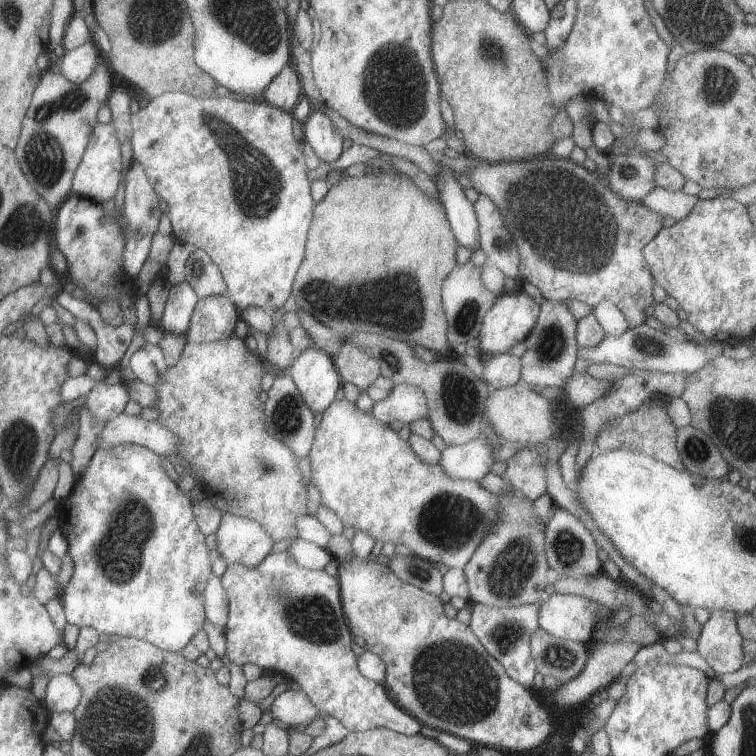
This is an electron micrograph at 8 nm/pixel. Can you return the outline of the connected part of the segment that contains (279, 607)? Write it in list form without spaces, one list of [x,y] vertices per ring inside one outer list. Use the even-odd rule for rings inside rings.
[[[284,550],[283,552],[268,554],[256,568],[244,566],[243,564],[229,564],[226,572],[221,576],[221,579],[224,590],[228,595],[229,608],[229,617],[224,627],[227,638],[226,663],[231,661],[231,664],[236,664],[241,667],[246,663],[256,664],[256,666],[260,666],[265,672],[274,674],[275,677],[285,675],[291,678],[294,682],[298,682],[298,684],[302,686],[302,691],[308,695],[308,698],[312,700],[312,704],[318,708],[319,712],[326,712],[330,716],[337,718],[349,731],[368,731],[374,730],[375,728],[389,728],[394,732],[408,736],[422,732],[423,723],[396,703],[384,684],[381,685],[366,678],[360,670],[358,670],[356,655],[352,651],[354,636],[350,632],[350,627],[345,618],[338,578],[330,576],[325,570],[308,570],[307,568],[302,568],[300,564],[296,564],[296,560],[292,558],[292,554]]]

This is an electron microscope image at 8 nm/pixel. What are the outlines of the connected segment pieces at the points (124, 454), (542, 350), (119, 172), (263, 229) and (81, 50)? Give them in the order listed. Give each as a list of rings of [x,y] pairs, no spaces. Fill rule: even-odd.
[[[116,444],[111,448],[97,448],[92,456],[84,476],[75,480],[70,494],[58,503],[58,526],[63,529],[68,540],[70,554],[74,562],[74,571],[66,587],[60,590],[60,599],[65,608],[65,617],[68,623],[78,627],[92,626],[99,633],[117,634],[119,637],[145,640],[165,651],[181,651],[191,642],[192,636],[204,626],[204,589],[212,575],[214,553],[208,550],[204,534],[200,532],[193,513],[193,504],[189,494],[178,488],[177,482],[166,474],[166,466],[162,458],[149,448],[137,444]]]
[[[544,299],[536,326],[526,338],[526,353],[520,357],[521,379],[530,387],[562,388],[575,371],[577,352],[577,320],[568,310],[565,302]]]
[[[98,123],[91,134],[86,152],[82,156],[80,164],[74,170],[72,178],[71,192],[84,198],[90,198],[94,202],[106,202],[116,196],[118,184],[126,181],[126,168],[122,164],[122,154],[120,153],[121,144],[116,136],[114,124]]]
[[[180,91],[165,92],[148,100],[145,107],[139,108],[136,114],[131,114],[132,140],[131,147],[133,158],[136,158],[148,176],[150,184],[154,187],[156,194],[165,200],[168,206],[168,216],[172,224],[171,234],[179,243],[192,243],[197,249],[203,250],[212,258],[214,264],[220,268],[222,276],[227,284],[227,295],[229,299],[240,310],[246,310],[250,306],[258,306],[267,313],[274,314],[278,308],[286,304],[293,289],[296,273],[304,260],[304,246],[313,218],[315,205],[310,193],[310,180],[308,180],[308,167],[304,159],[303,144],[298,144],[294,138],[293,113],[286,112],[281,108],[274,108],[266,101],[258,99],[254,102],[236,100],[228,97],[208,96],[196,97]]]
[[[93,12],[85,17],[86,24],[90,27],[90,32],[92,32],[90,38],[78,48],[65,52],[63,57],[54,63],[58,70],[64,74],[64,78],[68,78],[70,82],[77,85],[86,82],[92,76],[100,57],[99,45],[93,38],[95,29],[98,26],[94,18]]]

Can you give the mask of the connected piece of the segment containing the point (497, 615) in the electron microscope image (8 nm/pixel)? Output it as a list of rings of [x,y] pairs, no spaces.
[[[542,601],[517,607],[494,608],[485,604],[473,603],[469,624],[488,654],[504,666],[508,676],[514,682],[531,689],[537,673],[537,666],[531,653],[530,638],[538,628],[541,628],[540,616],[538,616],[540,604],[542,604]]]

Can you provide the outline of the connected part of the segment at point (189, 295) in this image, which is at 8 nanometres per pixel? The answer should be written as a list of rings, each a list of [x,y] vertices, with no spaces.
[[[185,280],[175,282],[170,287],[159,329],[186,337],[198,301],[196,292]]]

